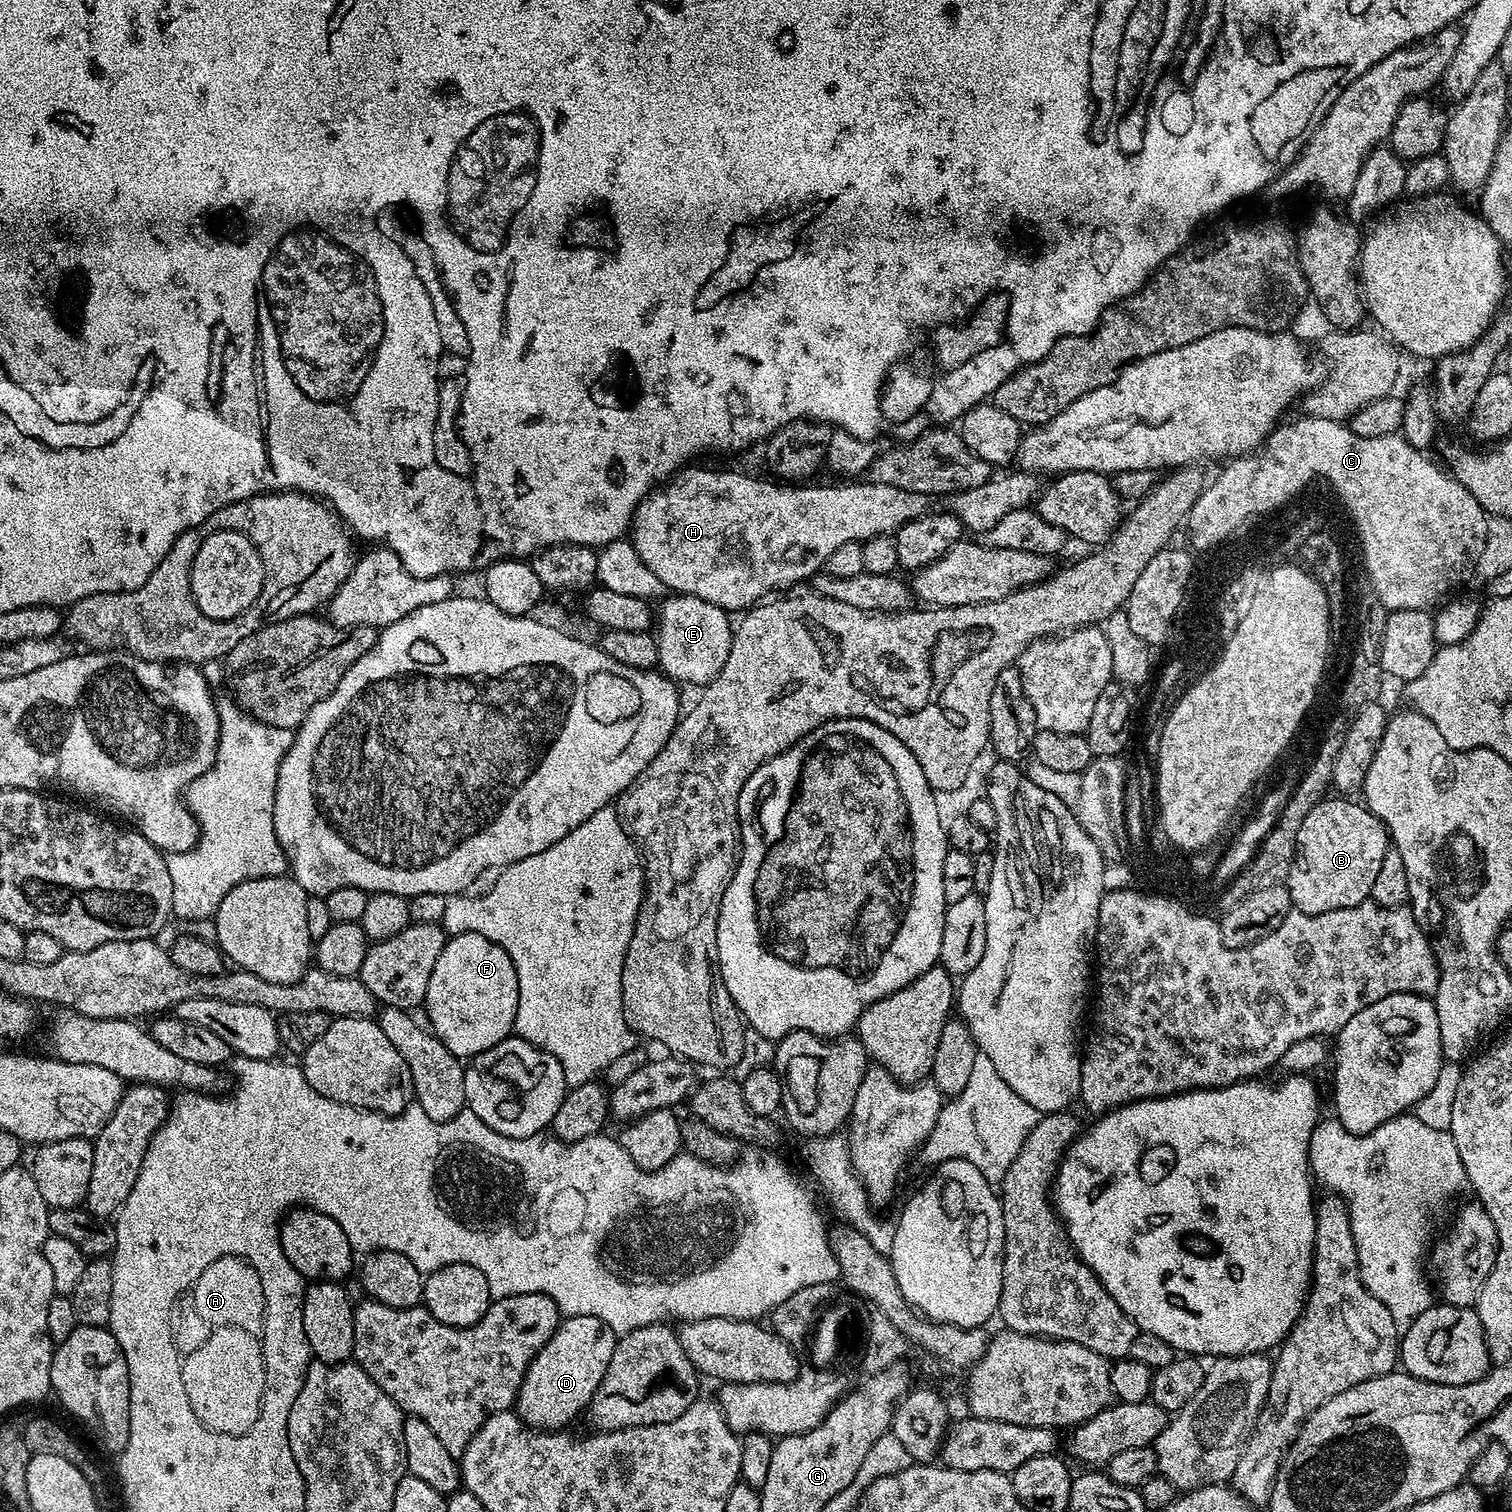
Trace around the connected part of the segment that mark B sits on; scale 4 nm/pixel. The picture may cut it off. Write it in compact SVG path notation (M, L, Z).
M1325 798L1320 801L1320 804L1314 806L1310 814L1306 816L1306 820L1302 822L1301 830L1297 832L1297 842L1295 850L1295 860L1292 863L1292 868L1289 870L1287 886L1292 900L1292 906L1295 911L1305 912L1311 916L1317 916L1318 914L1326 914L1330 910L1342 910L1343 908L1353 908L1359 904L1365 903L1369 899L1371 890L1373 889L1374 878L1378 876L1378 870L1381 869L1382 860L1386 855L1388 848L1390 847L1390 837L1388 829L1384 827L1384 823L1380 821L1375 814L1368 811L1367 807L1363 803L1357 802L1352 798L1336 798L1340 800L1331 800L1331 798Z

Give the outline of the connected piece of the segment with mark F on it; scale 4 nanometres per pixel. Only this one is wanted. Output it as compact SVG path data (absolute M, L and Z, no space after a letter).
M463 932L445 939L442 954L438 954L434 970L430 970L430 986L426 986L422 1008L428 1011L427 1023L432 1035L438 1037L446 1050L454 1055L473 1058L498 1046L513 1035L518 1014L518 974L510 954L506 954L502 946L490 942L490 938L482 938L482 934Z

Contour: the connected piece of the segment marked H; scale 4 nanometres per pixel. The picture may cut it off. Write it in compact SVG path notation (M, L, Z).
M685 467L671 477L670 482L657 487L645 496L644 501L636 508L634 531L631 533L630 540L636 546L636 553L650 566L650 570L654 570L654 574L658 574L658 578L663 582L665 589L676 594L688 593L700 599L705 599L706 602L713 603L714 606L722 608L728 614L730 612L740 614L761 603L767 597L764 596L767 592L776 592L779 588L792 590L795 589L792 588L795 584L800 584L803 580L806 580L806 582L811 581L825 567L827 560L840 546L845 546L846 543L861 543L872 540L876 536L887 536L895 533L896 529L924 515L930 508L929 497L917 492L907 492L901 488L894 487L892 484L840 482L837 488L808 488L812 486L785 486L780 482L771 484L768 480L755 480L754 477L747 476L744 472L715 472L712 468L692 467Z

